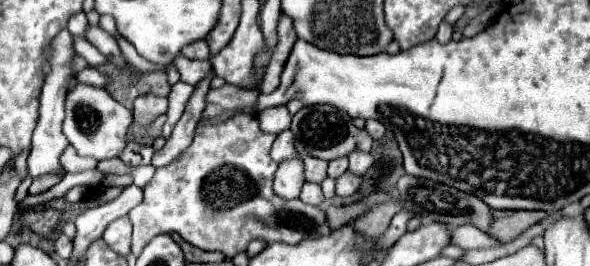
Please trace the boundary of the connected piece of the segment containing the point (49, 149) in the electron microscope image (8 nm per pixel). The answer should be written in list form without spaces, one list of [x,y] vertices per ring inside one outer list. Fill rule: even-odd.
[[[62,29],[54,41],[54,53],[52,53],[52,71],[44,81],[42,93],[40,93],[40,117],[38,117],[38,125],[36,131],[32,135],[32,149],[30,149],[30,157],[28,157],[28,171],[32,175],[32,179],[40,177],[40,175],[48,175],[48,173],[62,173],[62,165],[60,165],[60,155],[64,153],[64,149],[70,145],[66,135],[62,133],[62,121],[64,121],[64,99],[66,99],[66,85],[68,79],[74,75],[72,69],[68,67],[68,63],[72,61],[72,57],[76,55],[72,49],[72,35],[68,29]]]

